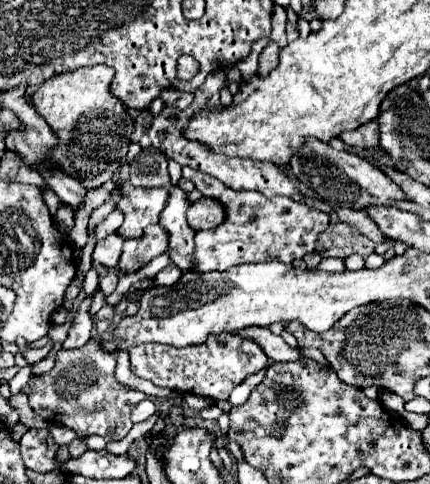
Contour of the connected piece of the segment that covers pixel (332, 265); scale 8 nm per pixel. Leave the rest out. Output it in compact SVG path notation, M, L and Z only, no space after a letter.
M323 258L315 269L326 272L343 272L346 270L342 258Z

